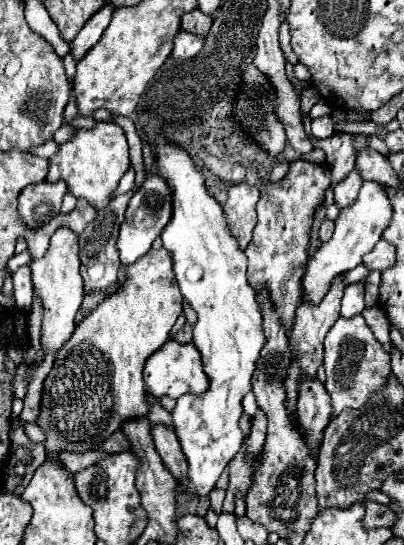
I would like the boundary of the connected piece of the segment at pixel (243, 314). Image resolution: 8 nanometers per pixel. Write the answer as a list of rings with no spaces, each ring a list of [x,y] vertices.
[[[159,138],[157,140],[157,164],[159,164],[159,174],[169,182],[169,186],[173,190],[173,218],[165,226],[161,240],[163,240],[163,246],[171,252],[173,270],[175,270],[177,284],[181,288],[183,298],[193,306],[193,310],[199,316],[199,320],[193,328],[193,344],[201,352],[203,370],[209,376],[209,384],[211,384],[209,390],[199,396],[195,396],[195,394],[181,396],[173,410],[175,434],[179,438],[181,450],[183,450],[183,454],[187,458],[187,466],[189,466],[189,470],[187,470],[189,482],[187,482],[185,490],[189,494],[205,496],[215,488],[223,468],[241,450],[241,444],[245,440],[245,434],[239,428],[239,418],[243,414],[241,400],[251,390],[251,376],[255,372],[255,362],[265,344],[265,336],[263,336],[263,328],[261,328],[263,318],[261,318],[259,304],[255,300],[257,292],[247,284],[247,278],[245,278],[247,256],[239,250],[237,240],[231,236],[227,222],[225,222],[223,208],[207,192],[205,178],[195,168],[191,156],[185,150],[181,150],[173,144],[167,144],[163,138]]]

